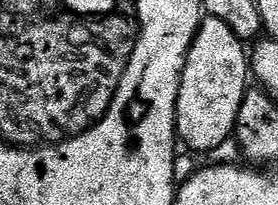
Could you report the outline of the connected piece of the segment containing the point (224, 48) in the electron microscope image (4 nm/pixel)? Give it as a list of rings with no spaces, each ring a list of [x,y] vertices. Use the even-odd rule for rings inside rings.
[[[202,17],[201,27],[193,37],[193,43],[185,57],[185,67],[181,73],[179,96],[177,97],[177,137],[193,150],[217,150],[225,141],[234,137],[237,128],[239,108],[243,104],[247,87],[251,82],[251,58],[246,43],[242,42],[223,20]]]

